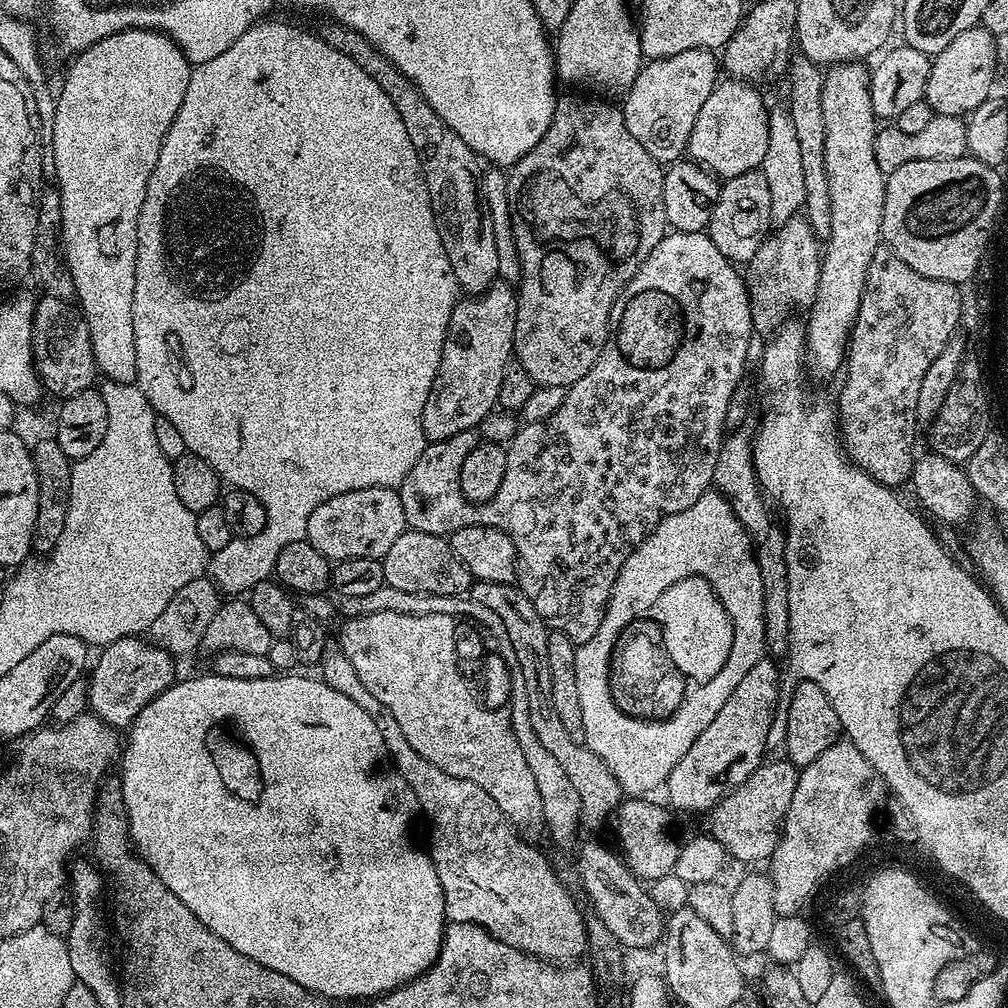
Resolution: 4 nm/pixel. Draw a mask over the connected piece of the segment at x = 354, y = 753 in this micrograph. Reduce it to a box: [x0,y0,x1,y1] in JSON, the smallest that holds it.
[118,674,446,1002]

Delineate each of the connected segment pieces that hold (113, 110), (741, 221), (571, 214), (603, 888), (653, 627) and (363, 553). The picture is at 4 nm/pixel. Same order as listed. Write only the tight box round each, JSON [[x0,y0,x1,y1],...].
[[50,28,193,384],[707,170,770,266],[507,94,668,390],[580,840,666,949],[608,620,686,720],[307,488,406,562]]

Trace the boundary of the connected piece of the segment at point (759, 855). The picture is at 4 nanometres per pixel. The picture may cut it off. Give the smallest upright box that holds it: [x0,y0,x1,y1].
[707,760,799,866]

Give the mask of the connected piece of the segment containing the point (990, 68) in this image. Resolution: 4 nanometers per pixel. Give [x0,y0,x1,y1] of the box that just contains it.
[924,27,996,117]

